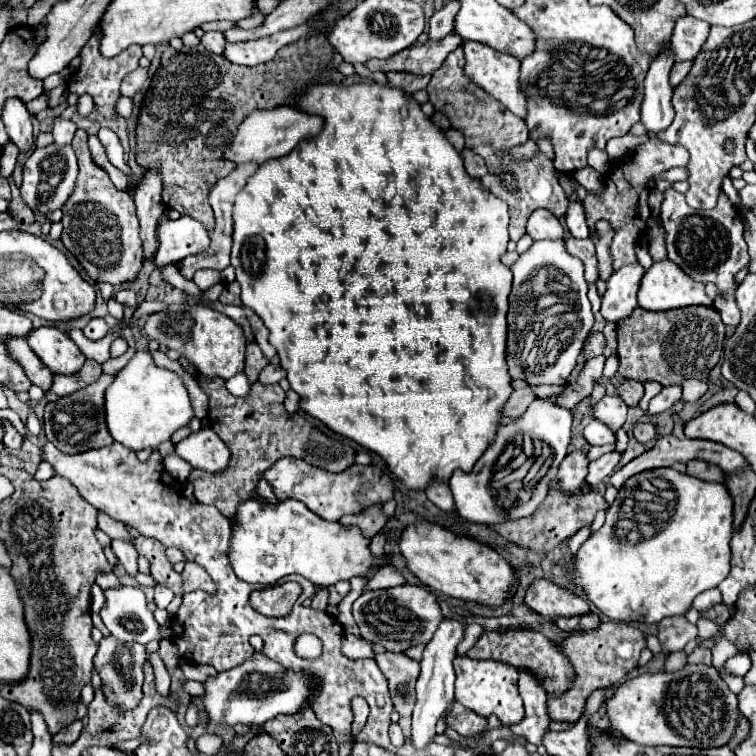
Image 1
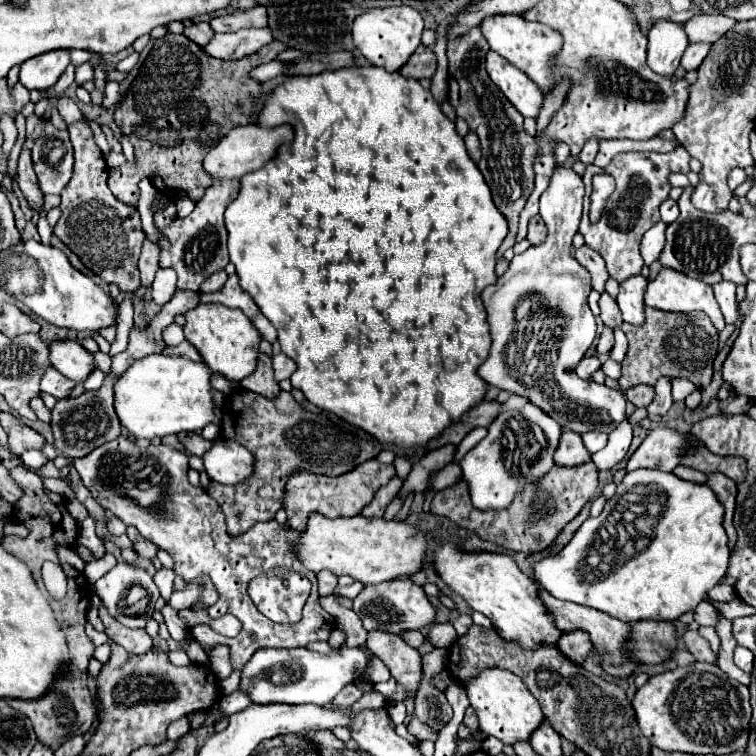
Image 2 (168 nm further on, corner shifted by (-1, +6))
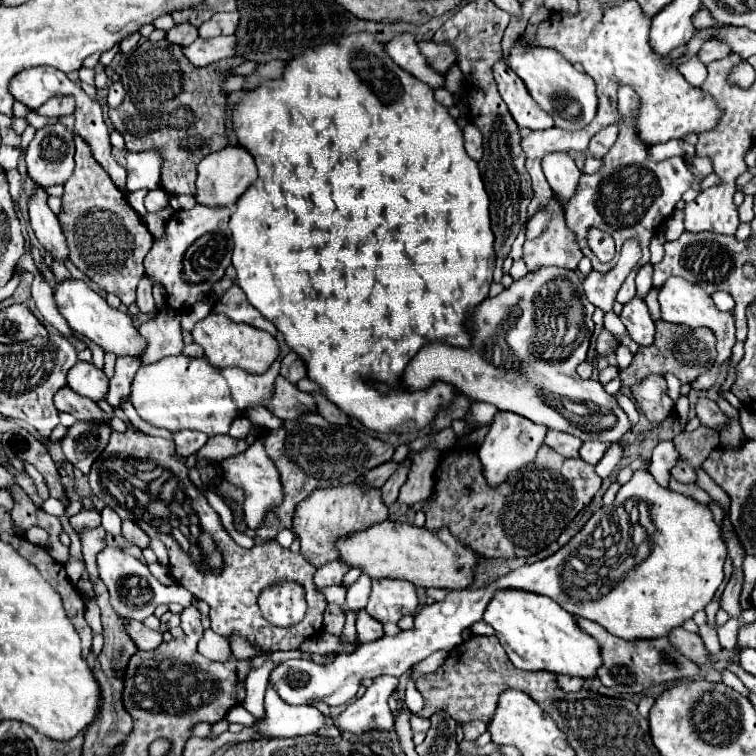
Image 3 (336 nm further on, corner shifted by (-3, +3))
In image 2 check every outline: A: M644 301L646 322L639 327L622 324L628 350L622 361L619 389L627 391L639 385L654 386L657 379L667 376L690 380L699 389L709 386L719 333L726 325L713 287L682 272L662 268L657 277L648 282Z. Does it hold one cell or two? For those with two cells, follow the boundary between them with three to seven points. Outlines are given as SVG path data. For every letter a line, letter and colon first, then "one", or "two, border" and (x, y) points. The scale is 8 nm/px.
A: two, border (646, 307), (650, 306), (669, 312), (702, 311), (709, 318), (718, 333)

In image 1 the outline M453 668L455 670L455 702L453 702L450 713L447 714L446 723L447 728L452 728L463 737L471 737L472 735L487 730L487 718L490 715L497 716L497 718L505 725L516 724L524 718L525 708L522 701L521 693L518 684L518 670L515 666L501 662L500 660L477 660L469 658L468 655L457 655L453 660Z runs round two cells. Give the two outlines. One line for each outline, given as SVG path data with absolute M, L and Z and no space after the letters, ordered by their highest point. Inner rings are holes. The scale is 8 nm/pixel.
M457 655L453 660L453 668L456 675L455 701L462 704L467 710L473 710L477 714L484 715L484 718L488 718L490 715L497 716L505 726L522 721L525 715L525 708L519 691L518 670L515 666L500 660L477 660L469 658L468 655Z
M455 701L450 708L450 713L447 714L446 723L447 728L452 728L463 737L471 737L472 735L487 730L487 718L484 715L477 714L473 710L467 710L462 704Z

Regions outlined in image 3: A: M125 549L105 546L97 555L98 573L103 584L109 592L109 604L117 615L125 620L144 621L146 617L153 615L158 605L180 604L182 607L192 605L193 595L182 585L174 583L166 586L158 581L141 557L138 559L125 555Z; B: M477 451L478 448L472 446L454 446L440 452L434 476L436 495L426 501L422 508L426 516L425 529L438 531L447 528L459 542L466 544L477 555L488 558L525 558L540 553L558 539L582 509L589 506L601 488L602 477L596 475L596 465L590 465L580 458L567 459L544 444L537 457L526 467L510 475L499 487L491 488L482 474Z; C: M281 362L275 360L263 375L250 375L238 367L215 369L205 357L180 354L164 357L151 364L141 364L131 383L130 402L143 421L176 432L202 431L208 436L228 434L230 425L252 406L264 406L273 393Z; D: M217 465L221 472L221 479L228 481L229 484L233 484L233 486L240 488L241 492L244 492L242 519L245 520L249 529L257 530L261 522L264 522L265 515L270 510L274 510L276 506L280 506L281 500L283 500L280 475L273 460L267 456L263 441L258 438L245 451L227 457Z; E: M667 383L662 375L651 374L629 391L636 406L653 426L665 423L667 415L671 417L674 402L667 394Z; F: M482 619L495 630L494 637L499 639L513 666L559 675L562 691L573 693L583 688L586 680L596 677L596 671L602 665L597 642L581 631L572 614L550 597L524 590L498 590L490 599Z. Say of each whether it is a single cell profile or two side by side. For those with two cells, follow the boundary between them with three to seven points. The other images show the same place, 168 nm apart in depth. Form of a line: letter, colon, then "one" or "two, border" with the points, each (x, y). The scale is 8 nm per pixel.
A: one
B: one
C: one
D: one
E: one
F: two, border (559, 675), (561, 673), (577, 675), (585, 680)

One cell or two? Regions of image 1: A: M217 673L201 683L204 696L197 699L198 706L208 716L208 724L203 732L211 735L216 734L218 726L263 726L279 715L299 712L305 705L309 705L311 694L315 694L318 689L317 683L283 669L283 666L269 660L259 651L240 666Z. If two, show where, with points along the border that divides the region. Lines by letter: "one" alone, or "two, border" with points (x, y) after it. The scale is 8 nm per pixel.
A: one

